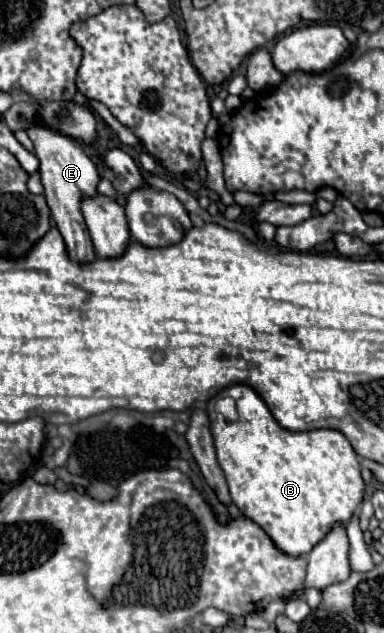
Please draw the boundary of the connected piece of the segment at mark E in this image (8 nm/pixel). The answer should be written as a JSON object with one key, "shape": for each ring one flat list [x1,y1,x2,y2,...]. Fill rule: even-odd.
{"shape":[[36,121,32,127,26,129,26,133,34,143,36,157,40,159,40,175,42,175,42,185,44,185,44,197,48,201,48,207,50,207,52,217,56,221,56,227,64,237,64,243,70,251,70,257,78,259,80,263,86,263,86,261,94,259,94,245,92,245,88,227,84,223,84,217,82,217,82,211,80,211,80,201,86,195,96,195,96,185,100,181,96,165,84,153,80,141,46,127,42,121]]}

